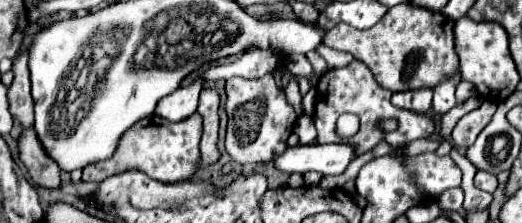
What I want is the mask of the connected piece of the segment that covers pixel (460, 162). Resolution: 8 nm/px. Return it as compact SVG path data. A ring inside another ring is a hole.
M451 150L451 158L457 162L457 166L459 166L461 172L463 172L463 182L461 182L461 184L473 184L473 176L475 176L477 168L475 168L467 158L459 156L455 150Z

